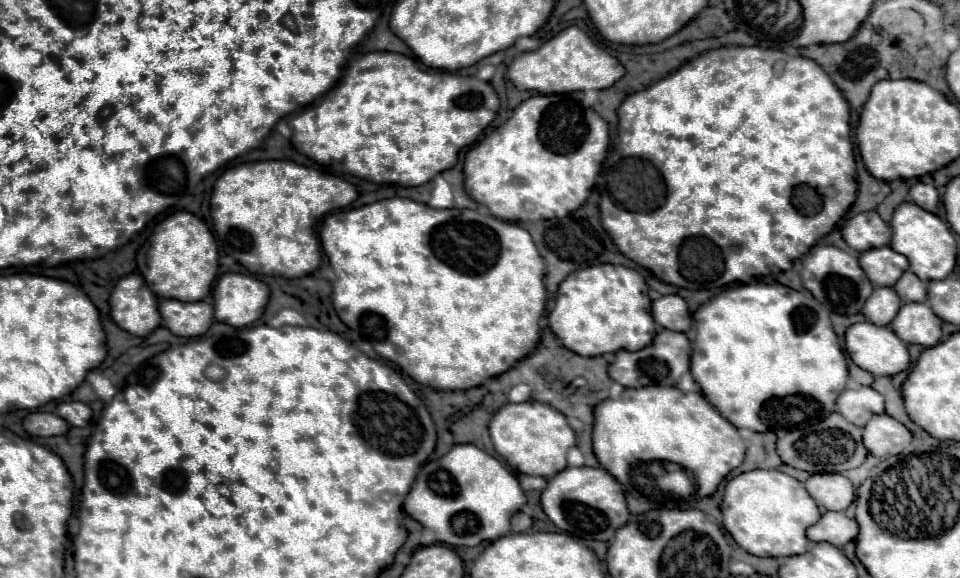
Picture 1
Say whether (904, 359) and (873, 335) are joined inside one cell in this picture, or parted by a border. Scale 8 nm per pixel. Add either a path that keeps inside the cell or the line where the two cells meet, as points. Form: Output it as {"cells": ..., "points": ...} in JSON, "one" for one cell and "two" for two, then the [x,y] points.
{"cells":"one","points":[[891,339]]}

